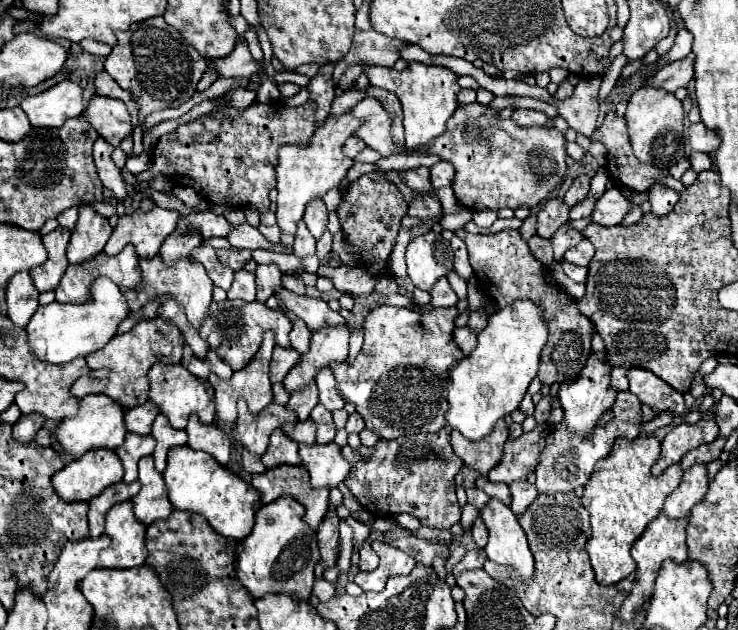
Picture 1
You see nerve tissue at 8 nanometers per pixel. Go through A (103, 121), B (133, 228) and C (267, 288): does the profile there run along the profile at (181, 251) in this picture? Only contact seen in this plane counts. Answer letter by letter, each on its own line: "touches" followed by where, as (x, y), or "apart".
A: apart
B: touches (165, 239)
C: apart

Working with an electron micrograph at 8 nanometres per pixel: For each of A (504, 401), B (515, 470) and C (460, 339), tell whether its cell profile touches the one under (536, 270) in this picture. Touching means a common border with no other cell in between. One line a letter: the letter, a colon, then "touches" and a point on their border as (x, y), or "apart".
A: touches (541, 319)
B: apart
C: apart

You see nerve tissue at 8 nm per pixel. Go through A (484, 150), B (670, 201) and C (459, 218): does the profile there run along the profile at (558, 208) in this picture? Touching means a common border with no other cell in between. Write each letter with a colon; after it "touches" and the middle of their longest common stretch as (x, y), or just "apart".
A: touches (543, 200)
B: apart
C: apart

